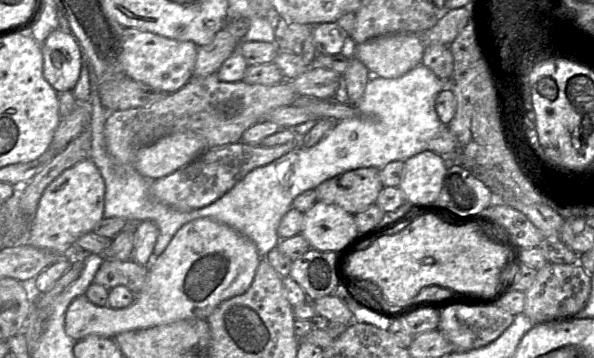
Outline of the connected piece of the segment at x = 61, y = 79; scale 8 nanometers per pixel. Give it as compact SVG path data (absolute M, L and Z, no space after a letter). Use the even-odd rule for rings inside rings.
M52 31L41 44L43 76L56 92L75 87L83 65L81 47L69 31Z

